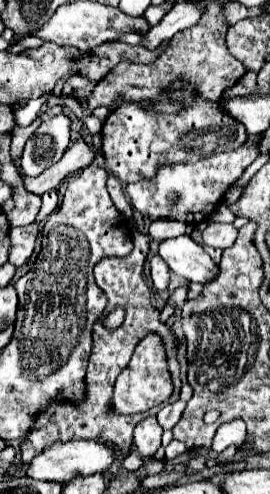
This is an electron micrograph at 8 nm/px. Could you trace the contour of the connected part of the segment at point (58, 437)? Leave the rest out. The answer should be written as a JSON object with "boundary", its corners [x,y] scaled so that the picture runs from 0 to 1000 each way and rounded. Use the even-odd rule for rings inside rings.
{"boundary":[[[485,457],[485,474],[493,474],[500,502],[493,502],[493,510],[478,518],[389,522],[389,526],[359,530],[352,547],[344,547],[367,583],[389,587],[389,595],[404,599],[396,623],[404,628],[456,623],[463,628],[463,648],[426,668],[396,668],[381,660],[381,648],[352,652],[352,664],[344,664],[344,709],[337,709],[330,745],[322,745],[322,806],[315,806],[315,814],[300,814],[300,818],[233,814],[233,818],[211,818],[204,826],[174,826],[174,830],[144,834],[137,846],[130,846],[122,870],[78,895],[78,927],[85,927],[85,935],[107,935],[122,923],[137,923],[137,915],[152,915],[159,907],[181,907],[181,899],[256,895],[256,891],[352,891],[352,895],[374,895],[374,899],[419,899],[448,915],[478,915],[485,891],[493,891],[493,866],[548,842],[574,842],[604,822],[663,808],[674,771],[667,765],[667,737],[656,727],[648,672],[626,668],[619,656],[604,656],[589,648],[589,628],[567,623],[567,615],[559,615],[559,583],[552,583],[552,575],[537,571],[537,559],[530,559],[530,538],[537,538],[537,526],[544,526],[552,486],[559,482],[552,482],[552,474],[530,474],[500,457]],[[552,668],[589,672],[596,680],[611,680],[604,694],[619,709],[626,753],[641,761],[641,794],[626,808],[537,836],[493,840],[419,838],[411,842],[404,818],[433,757],[478,737],[478,725],[485,725],[485,717],[500,709],[500,696]]]}

